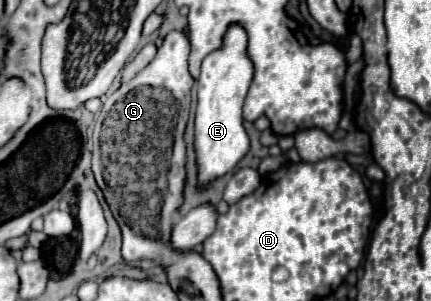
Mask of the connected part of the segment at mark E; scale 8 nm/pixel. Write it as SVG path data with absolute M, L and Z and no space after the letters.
M231 26L223 38L223 46L205 56L197 80L197 110L195 110L195 156L197 156L197 186L209 188L217 178L231 172L249 152L249 136L243 128L241 106L253 80L253 64L247 56L247 34L241 26Z

